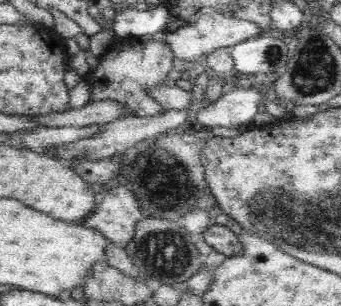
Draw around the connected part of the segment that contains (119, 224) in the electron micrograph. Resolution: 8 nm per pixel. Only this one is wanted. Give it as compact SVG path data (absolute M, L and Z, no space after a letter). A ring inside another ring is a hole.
M115 186L104 193L96 209L83 219L85 227L101 232L108 242L129 243L136 223L143 218L139 200L125 186Z

